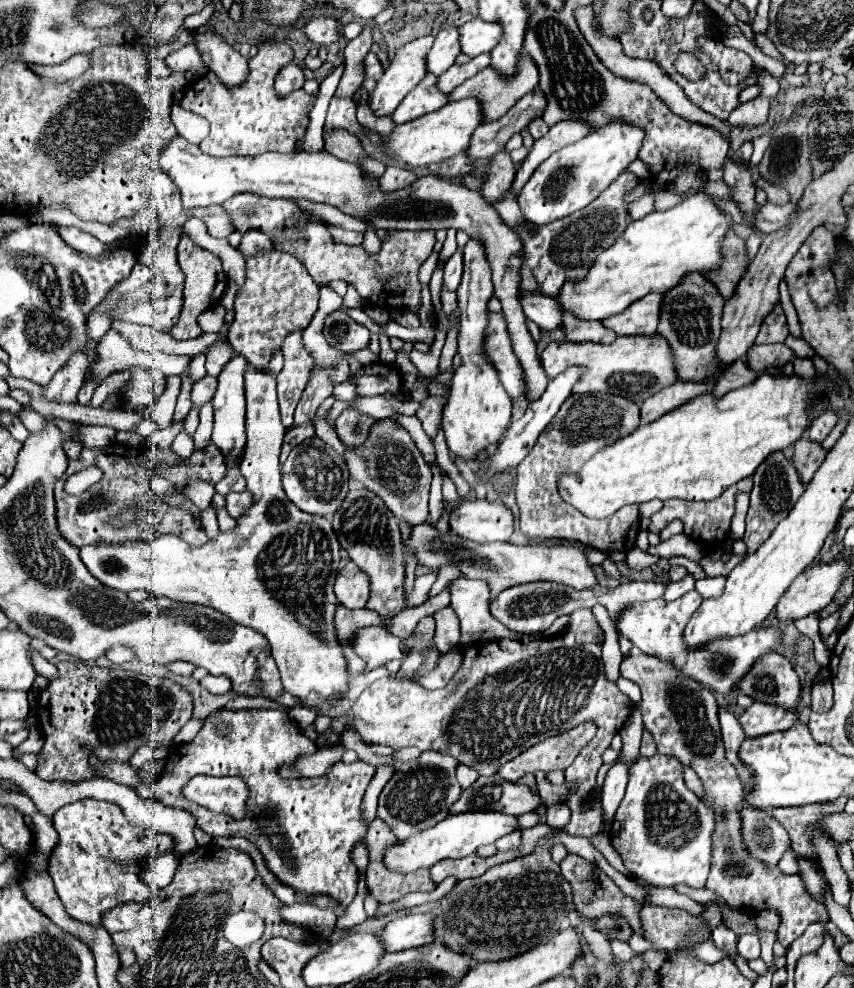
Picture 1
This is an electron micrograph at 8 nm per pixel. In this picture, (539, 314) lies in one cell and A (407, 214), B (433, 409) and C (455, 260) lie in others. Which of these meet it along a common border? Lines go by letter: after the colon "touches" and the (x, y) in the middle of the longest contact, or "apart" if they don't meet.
A: touches (521, 304)
B: apart
C: apart

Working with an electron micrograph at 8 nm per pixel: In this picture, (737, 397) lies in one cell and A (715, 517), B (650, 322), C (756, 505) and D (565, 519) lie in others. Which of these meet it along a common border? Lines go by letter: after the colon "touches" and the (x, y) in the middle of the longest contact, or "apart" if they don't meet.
A: touches (706, 500)
B: apart
C: touches (763, 460)
D: touches (581, 468)

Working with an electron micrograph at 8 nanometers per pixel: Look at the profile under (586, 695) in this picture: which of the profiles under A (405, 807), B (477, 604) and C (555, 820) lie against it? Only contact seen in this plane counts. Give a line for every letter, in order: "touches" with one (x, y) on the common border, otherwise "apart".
A: touches (443, 752)
B: touches (507, 639)
C: touches (568, 815)

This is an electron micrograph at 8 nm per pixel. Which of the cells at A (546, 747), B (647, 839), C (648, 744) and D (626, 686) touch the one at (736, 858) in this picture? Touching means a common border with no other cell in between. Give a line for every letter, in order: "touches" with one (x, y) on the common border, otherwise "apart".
A: apart
B: touches (712, 838)
C: touches (651, 735)
D: touches (635, 683)

